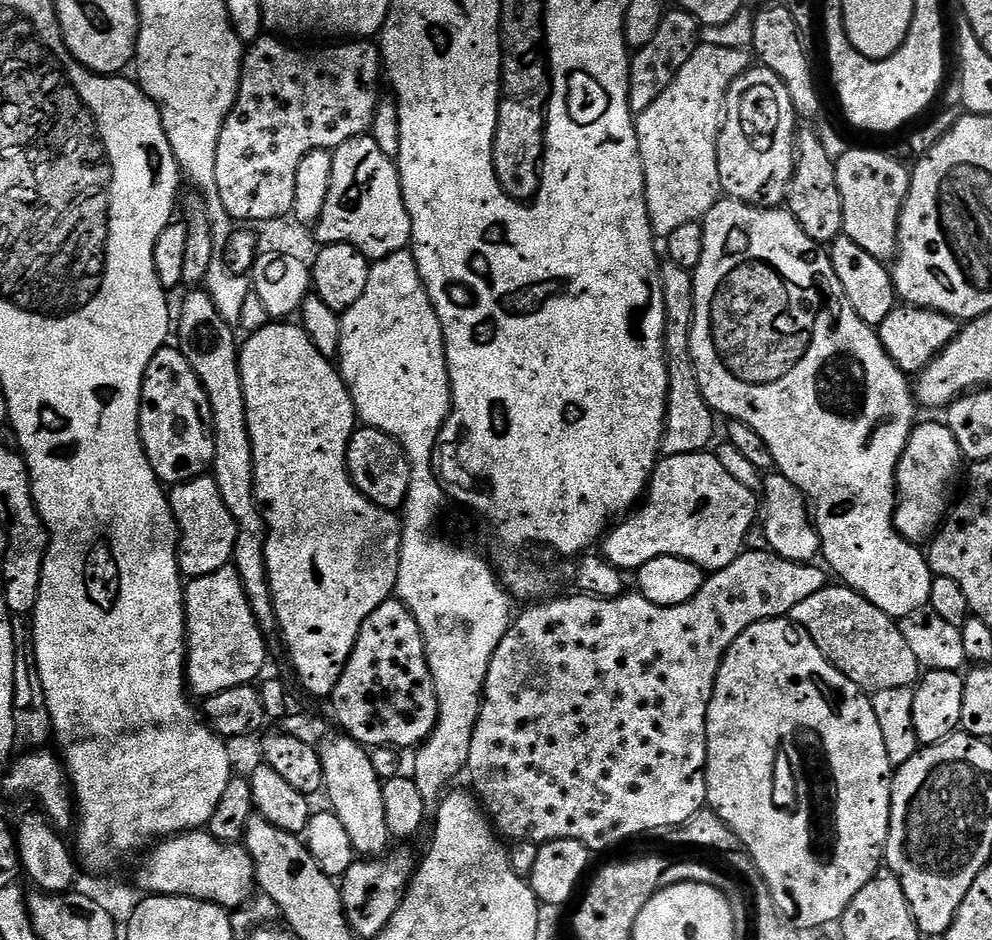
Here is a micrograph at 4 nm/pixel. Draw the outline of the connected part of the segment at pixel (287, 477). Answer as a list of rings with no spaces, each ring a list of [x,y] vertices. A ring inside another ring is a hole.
[[[269,322],[258,331],[251,333],[247,337],[248,341],[243,341],[242,347],[239,349],[240,358],[240,377],[242,378],[242,390],[246,398],[246,422],[248,423],[248,433],[250,434],[250,442],[252,443],[252,461],[254,462],[254,486],[256,487],[256,502],[260,506],[260,511],[264,514],[264,526],[268,529],[268,537],[266,538],[266,570],[268,571],[268,585],[272,591],[272,601],[274,602],[274,610],[276,611],[276,623],[278,625],[279,635],[284,635],[284,644],[288,647],[288,660],[292,663],[292,668],[296,671],[296,680],[309,692],[312,696],[331,697],[334,686],[338,682],[338,678],[342,674],[342,670],[346,666],[346,662],[350,658],[350,654],[356,645],[358,634],[362,630],[362,622],[366,622],[366,618],[370,618],[370,614],[374,614],[374,610],[378,610],[378,606],[382,606],[382,602],[386,602],[396,590],[396,579],[398,578],[398,562],[400,561],[400,530],[402,520],[395,511],[378,506],[374,502],[370,502],[356,489],[354,482],[348,476],[348,443],[352,437],[352,433],[358,427],[358,417],[356,408],[352,404],[352,396],[348,392],[348,387],[344,385],[344,380],[340,377],[337,365],[331,359],[328,359],[319,353],[313,342],[304,332],[303,327],[296,322]]]

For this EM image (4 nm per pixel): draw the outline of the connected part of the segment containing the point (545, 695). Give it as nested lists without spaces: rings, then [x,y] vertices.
[[[745,550],[741,552],[738,559],[734,562],[730,562],[730,566],[726,566],[720,572],[711,573],[711,575],[705,579],[702,590],[698,590],[698,594],[694,594],[694,598],[690,598],[690,602],[679,604],[678,606],[670,606],[669,608],[666,606],[658,606],[654,602],[647,600],[646,597],[641,596],[639,591],[636,590],[629,591],[623,596],[615,596],[612,600],[605,600],[595,594],[575,594],[576,596],[560,596],[557,600],[545,599],[543,602],[533,603],[531,606],[525,607],[528,609],[526,609],[521,616],[519,613],[519,615],[509,623],[508,632],[502,638],[502,642],[498,642],[498,650],[494,650],[494,658],[488,667],[486,682],[484,683],[484,698],[480,701],[478,722],[474,726],[474,734],[470,738],[470,758],[468,759],[468,767],[466,769],[466,776],[472,779],[472,785],[470,785],[471,791],[482,801],[482,807],[489,821],[491,821],[501,837],[507,838],[512,842],[529,840],[539,845],[549,844],[552,840],[573,840],[574,842],[582,842],[593,853],[596,853],[602,851],[603,848],[612,848],[615,844],[620,844],[623,840],[630,839],[631,836],[640,836],[643,832],[663,833],[665,828],[673,828],[682,822],[686,822],[686,818],[694,818],[694,814],[698,814],[706,807],[708,803],[708,787],[706,786],[706,774],[704,773],[704,767],[708,765],[706,718],[708,717],[710,698],[712,697],[712,691],[716,685],[716,675],[720,669],[721,660],[723,660],[724,655],[728,653],[728,648],[731,644],[738,638],[738,634],[742,634],[750,626],[754,626],[763,620],[779,620],[787,617],[794,610],[794,606],[798,606],[798,602],[806,602],[806,598],[810,598],[810,594],[818,594],[818,590],[829,587],[830,584],[830,580],[828,580],[829,573],[825,571],[823,567],[820,567],[820,569],[812,564],[795,564],[789,560],[782,559],[781,556],[777,556],[776,553],[771,550],[763,551],[764,552],[751,552],[751,550]]]

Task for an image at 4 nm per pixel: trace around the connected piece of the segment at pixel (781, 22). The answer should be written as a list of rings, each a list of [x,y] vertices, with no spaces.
[[[787,6],[764,8],[752,20],[752,44],[760,55],[759,63],[769,68],[790,90],[792,105],[801,121],[812,120],[820,112],[820,96],[816,93],[816,80],[812,77],[812,68],[808,65],[808,56],[804,53],[804,44],[800,41],[802,30],[794,22]]]

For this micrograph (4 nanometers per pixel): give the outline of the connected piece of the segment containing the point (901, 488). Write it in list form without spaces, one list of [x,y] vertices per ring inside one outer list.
[[[947,423],[923,424],[913,427],[906,442],[906,450],[896,467],[896,529],[911,544],[917,546],[931,541],[940,531],[942,521],[949,511],[948,499],[956,479],[961,479],[962,457],[960,447]]]

